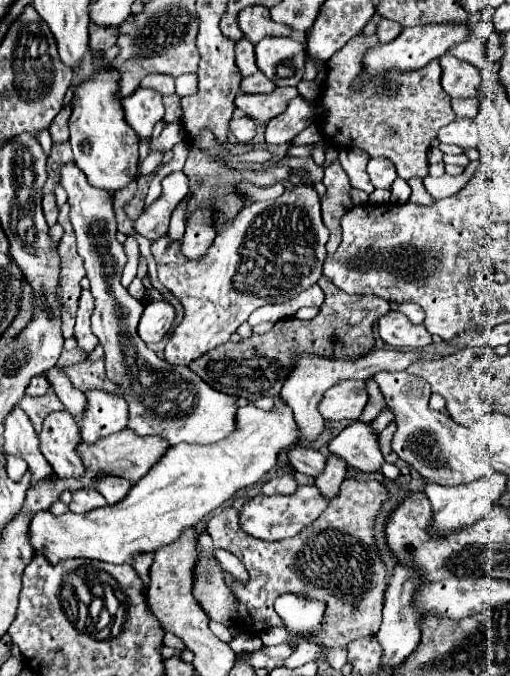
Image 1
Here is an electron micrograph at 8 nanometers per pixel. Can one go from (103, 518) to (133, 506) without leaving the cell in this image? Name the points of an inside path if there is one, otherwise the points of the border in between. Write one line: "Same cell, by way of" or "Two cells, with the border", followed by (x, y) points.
Same cell, by way of (119, 517)

